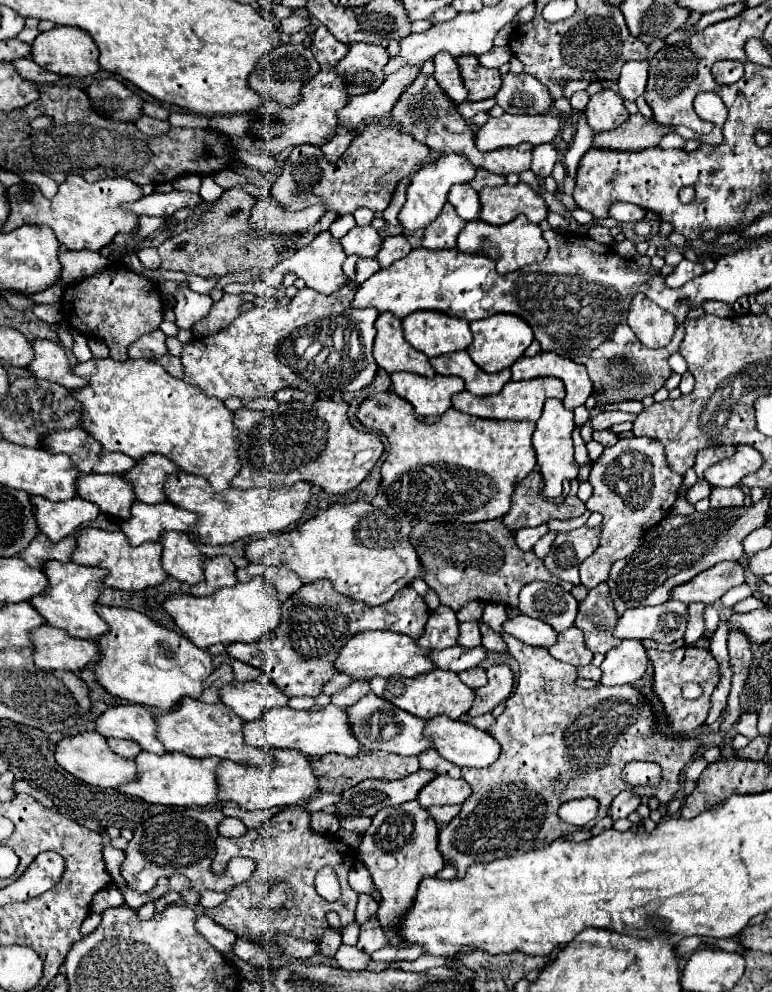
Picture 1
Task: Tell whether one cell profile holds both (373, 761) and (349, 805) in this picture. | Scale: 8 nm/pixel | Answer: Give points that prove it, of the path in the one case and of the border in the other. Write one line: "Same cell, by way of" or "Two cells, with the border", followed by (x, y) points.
Two cells, with the border (339, 795), (344, 790), (348, 790), (348, 788), (352, 788), (352, 786), (356, 786), (356, 784), (367, 779), (395, 780)

